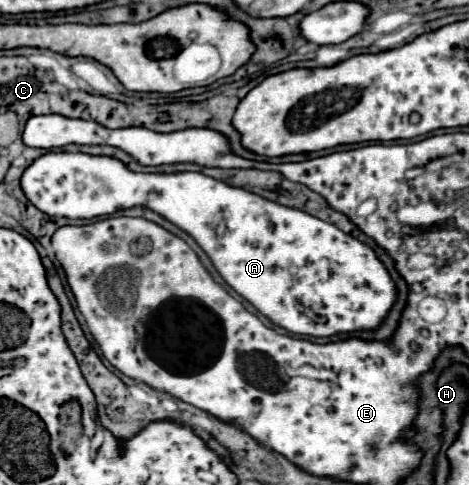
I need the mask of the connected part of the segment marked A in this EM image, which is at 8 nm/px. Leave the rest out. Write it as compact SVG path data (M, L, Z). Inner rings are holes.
M45 153L35 159L21 177L21 187L45 215L91 219L111 215L135 205L149 207L179 229L187 231L207 253L219 275L228 285L277 327L295 335L331 337L337 333L375 331L397 301L397 285L375 251L359 239L343 233L335 225L315 219L305 211L279 207L269 199L259 199L249 191L239 191L223 181L203 173L133 173L111 157L93 157L85 153Z

